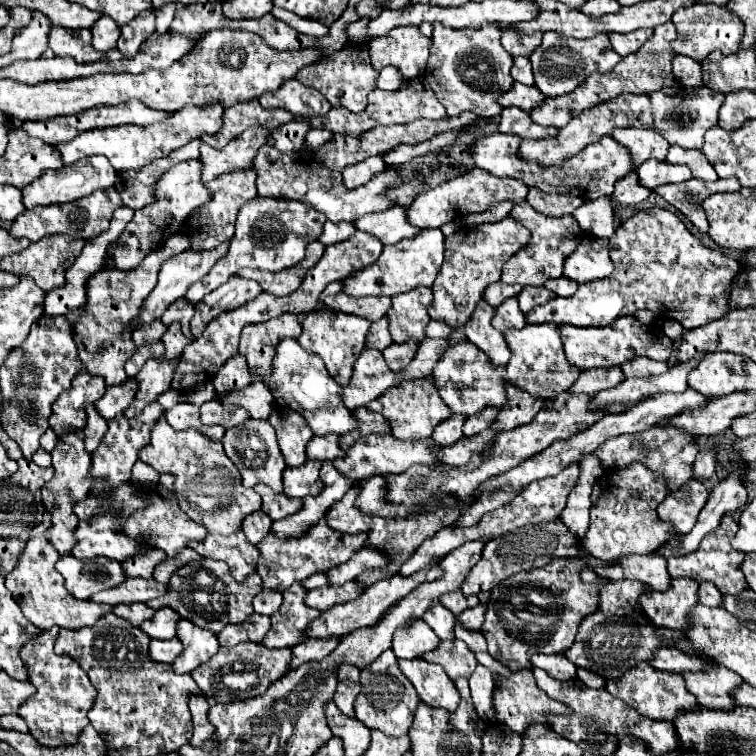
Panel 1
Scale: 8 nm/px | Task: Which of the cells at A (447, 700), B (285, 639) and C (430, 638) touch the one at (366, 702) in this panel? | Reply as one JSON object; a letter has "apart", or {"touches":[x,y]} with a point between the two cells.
{"A":{"touches":[408,680]},"B":"apart","C":{"touches":[394,653]}}

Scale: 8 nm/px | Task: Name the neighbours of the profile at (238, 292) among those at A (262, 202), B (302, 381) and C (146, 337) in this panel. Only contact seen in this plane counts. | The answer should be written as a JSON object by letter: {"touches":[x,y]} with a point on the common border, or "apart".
{"A":{"touches":[215,289]},"B":"apart","C":"apart"}

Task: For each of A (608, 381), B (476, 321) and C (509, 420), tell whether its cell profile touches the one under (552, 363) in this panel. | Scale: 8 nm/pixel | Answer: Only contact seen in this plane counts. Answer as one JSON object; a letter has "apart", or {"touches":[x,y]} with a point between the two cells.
{"A":{"touches":[574,381]},"B":{"touches":[508,348]},"C":{"touches":[524,389]}}

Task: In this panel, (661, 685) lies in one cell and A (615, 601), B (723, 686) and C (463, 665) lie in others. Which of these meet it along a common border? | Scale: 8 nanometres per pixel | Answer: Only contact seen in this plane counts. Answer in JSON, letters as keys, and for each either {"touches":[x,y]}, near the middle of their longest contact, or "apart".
{"A":{"touches":[626,669]},"B":{"touches":[687,689]},"C":"apart"}

